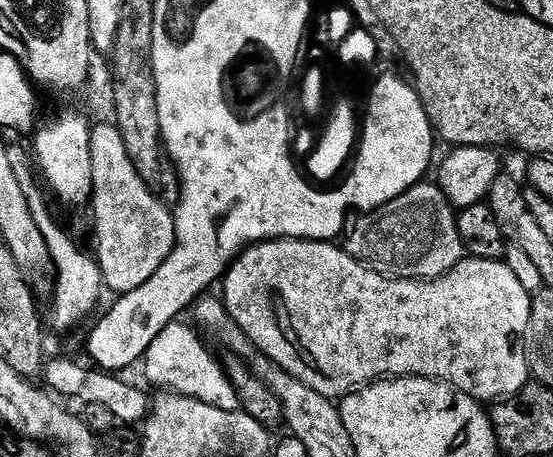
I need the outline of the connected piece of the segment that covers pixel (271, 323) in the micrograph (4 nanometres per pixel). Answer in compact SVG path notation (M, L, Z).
M281 237L278 241L259 241L257 245L250 245L247 249L243 250L243 252L237 256L236 260L229 265L228 272L225 273L222 278L222 286L224 285L222 300L228 309L228 313L232 316L232 322L234 322L234 324L251 339L253 346L255 346L263 356L270 358L278 367L282 367L289 375L291 375L291 377L298 379L302 383L306 383L306 387L318 391L318 395L331 397L333 399L343 399L347 397L349 393L363 386L370 385L374 381L391 379L394 377L431 377L437 381L446 382L448 385L452 386L453 389L461 393L475 397L476 400L481 403L495 403L503 398L513 397L522 386L529 384L530 374L528 371L528 356L524 350L524 336L528 333L533 294L528 293L526 289L522 287L522 283L518 283L514 271L510 271L510 267L503 260L487 261L486 259L478 259L477 257L468 257L455 265L449 273L443 273L441 277L434 277L427 281L398 281L395 277L384 277L381 273L374 272L372 269L368 268L367 265L362 264L359 259L351 257L351 255L348 254L347 248L340 246L339 249L338 246L339 244L331 241L302 241L298 237Z

